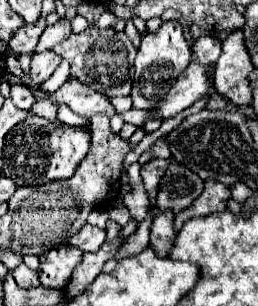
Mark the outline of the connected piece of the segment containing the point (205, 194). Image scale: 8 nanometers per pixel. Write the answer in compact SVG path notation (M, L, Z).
M204 181L204 191L198 197L198 201L194 201L194 205L190 205L188 209L180 211L174 219L174 229L180 229L184 225L184 221L192 219L192 217L204 217L216 211L224 211L226 203L230 199L230 187L218 183L218 181Z

